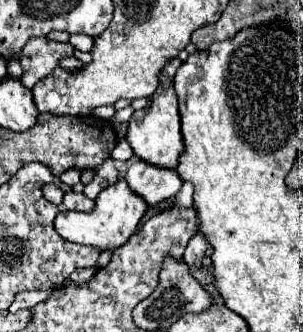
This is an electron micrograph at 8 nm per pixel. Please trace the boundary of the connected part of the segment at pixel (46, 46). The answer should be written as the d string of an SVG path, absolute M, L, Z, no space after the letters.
M46 36L30 38L22 48L20 64L24 68L24 74L20 82L26 88L32 88L40 78L48 76L58 66L58 60L64 56L72 56L70 44L60 44L60 42L48 40Z

